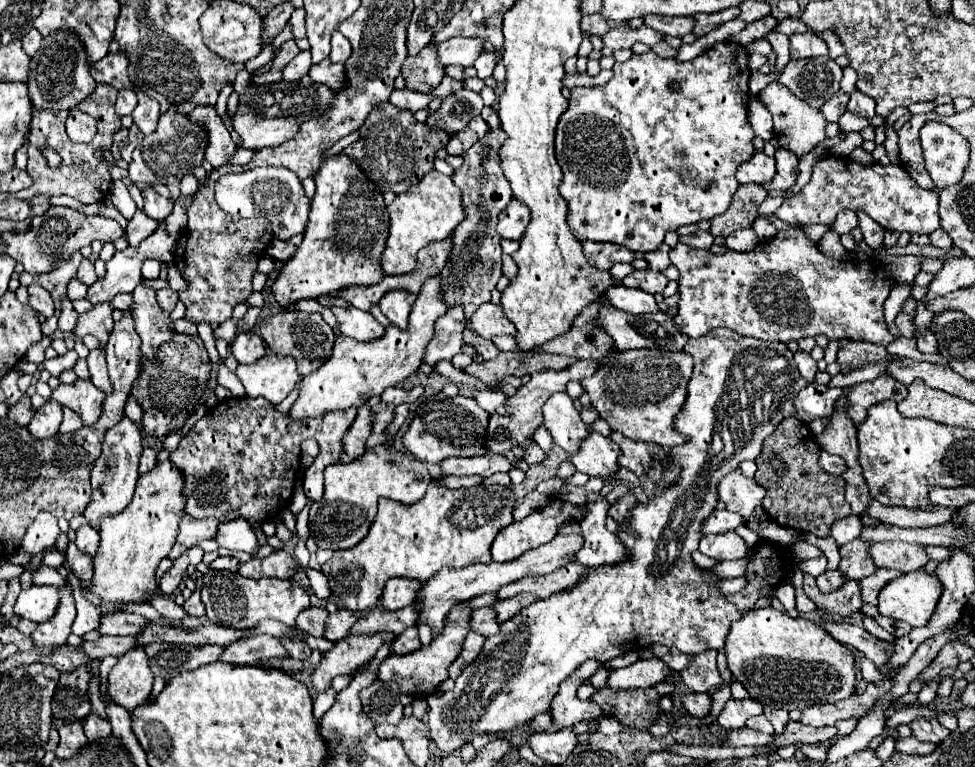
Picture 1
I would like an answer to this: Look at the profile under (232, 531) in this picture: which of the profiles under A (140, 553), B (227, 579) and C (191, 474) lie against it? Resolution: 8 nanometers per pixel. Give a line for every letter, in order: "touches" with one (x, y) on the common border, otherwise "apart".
A: apart
B: apart
C: touches (237, 518)

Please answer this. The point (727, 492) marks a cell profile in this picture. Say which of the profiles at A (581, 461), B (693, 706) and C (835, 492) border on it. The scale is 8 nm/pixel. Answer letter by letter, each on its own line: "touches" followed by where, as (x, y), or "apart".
A: apart
B: apart
C: touches (763, 487)

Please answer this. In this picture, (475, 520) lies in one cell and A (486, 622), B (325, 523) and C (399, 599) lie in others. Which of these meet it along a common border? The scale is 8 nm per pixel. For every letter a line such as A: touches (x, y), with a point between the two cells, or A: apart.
A: apart
B: touches (376, 513)
C: touches (396, 577)

